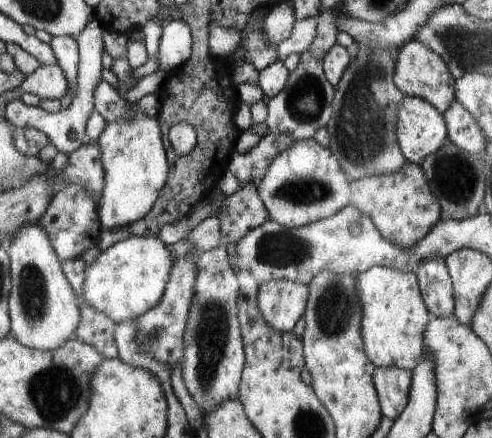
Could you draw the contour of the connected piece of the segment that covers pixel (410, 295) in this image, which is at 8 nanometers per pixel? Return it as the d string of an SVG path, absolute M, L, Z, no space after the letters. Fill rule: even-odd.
M375 266L356 274L356 291L362 303L362 340L375 368L398 367L412 371L424 358L424 331L431 314L420 295L418 279L410 271Z

